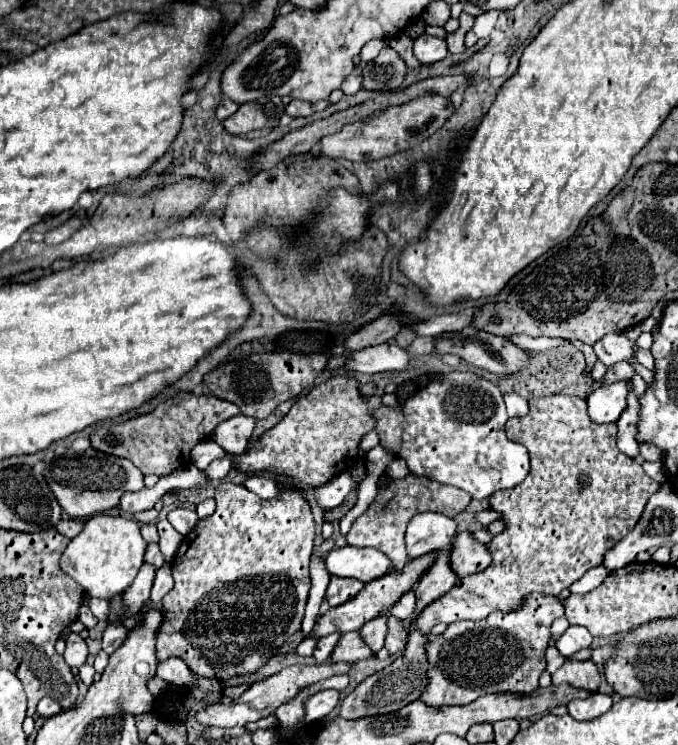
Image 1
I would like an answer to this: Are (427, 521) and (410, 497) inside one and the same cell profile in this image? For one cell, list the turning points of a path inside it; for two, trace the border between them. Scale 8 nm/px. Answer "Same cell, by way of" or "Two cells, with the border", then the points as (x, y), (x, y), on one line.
Two cells, with the border (412, 559), (406, 551), (405, 534), (408, 523), (417, 514), (431, 511), (440, 512), (449, 518), (454, 518)

